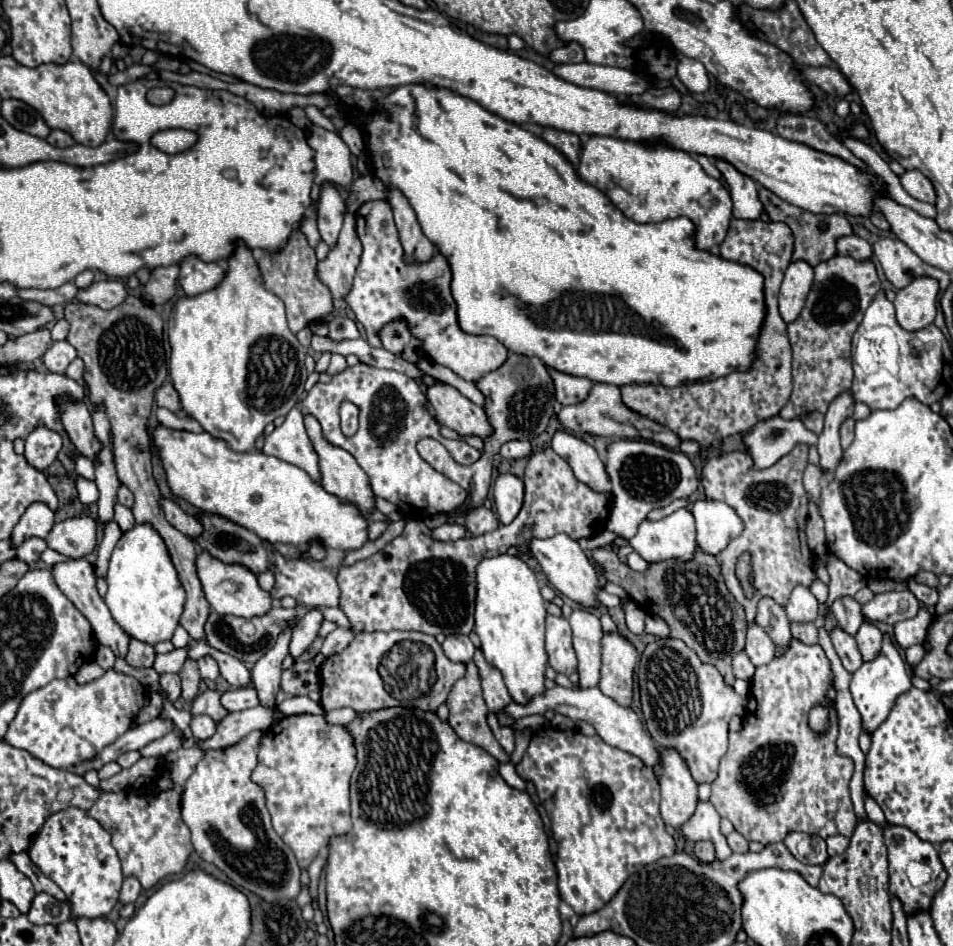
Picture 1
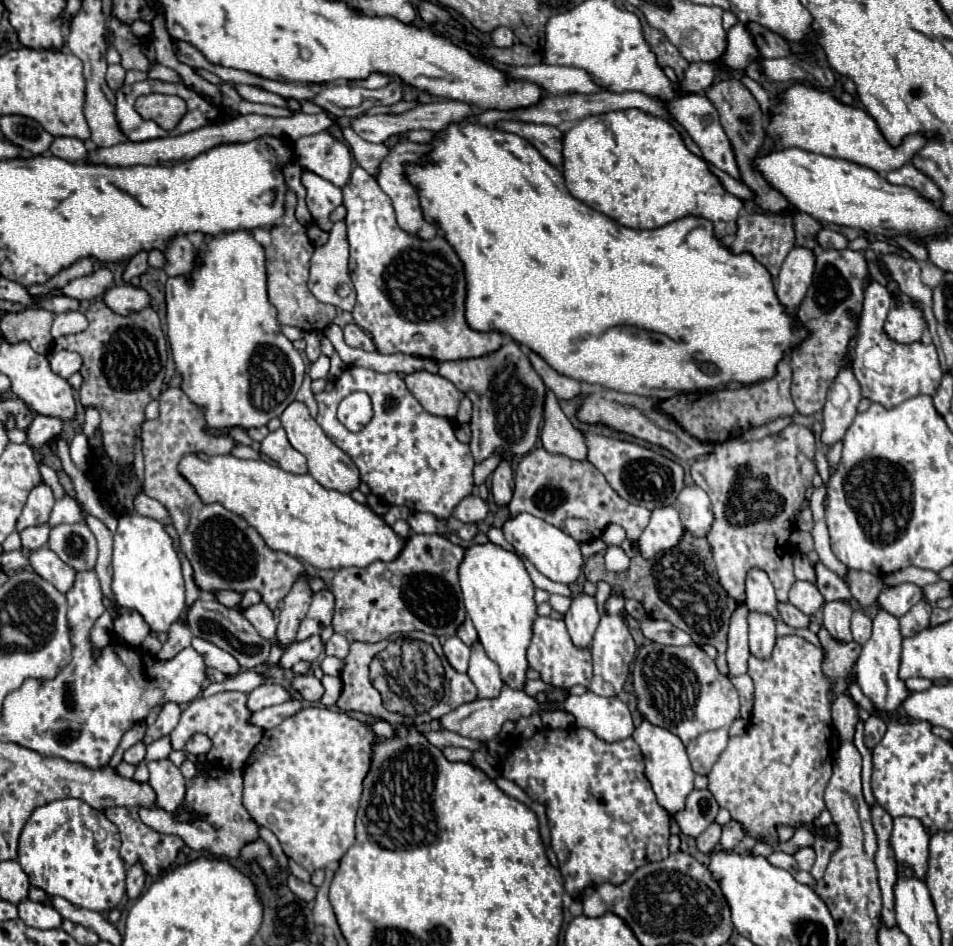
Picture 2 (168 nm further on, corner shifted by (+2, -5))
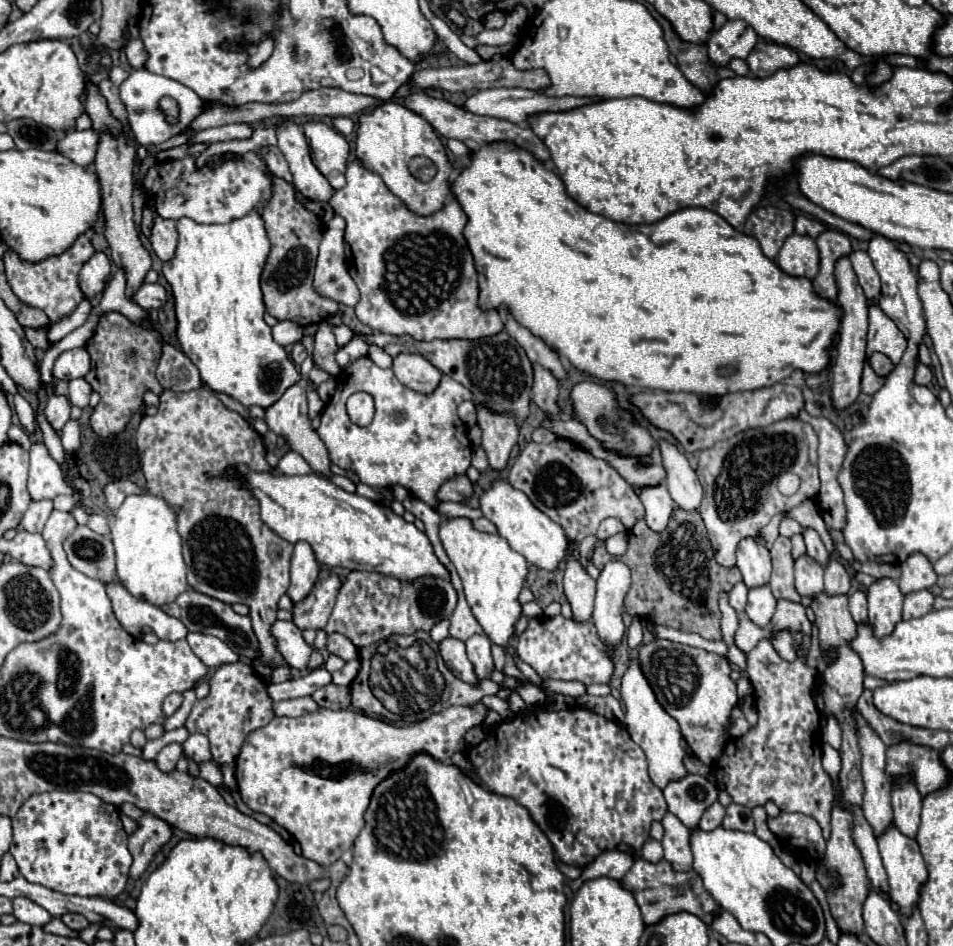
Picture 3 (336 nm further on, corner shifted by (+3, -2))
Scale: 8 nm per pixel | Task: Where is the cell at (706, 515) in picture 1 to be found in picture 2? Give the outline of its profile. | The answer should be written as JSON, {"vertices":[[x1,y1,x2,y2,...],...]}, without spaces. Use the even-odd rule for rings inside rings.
{"vertices":[[697,484,683,486,675,500,675,508,681,516,681,522,687,530,699,536,707,536,711,530,711,500,705,490,701,490]]}

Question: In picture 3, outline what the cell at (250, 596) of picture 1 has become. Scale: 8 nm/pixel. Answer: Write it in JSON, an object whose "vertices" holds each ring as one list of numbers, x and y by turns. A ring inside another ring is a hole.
{"vertices":[[276,619,270,627,270,635,276,639,276,647,290,667,300,671,306,669,312,647,306,645,306,641,302,639,302,631,294,627,292,621]]}

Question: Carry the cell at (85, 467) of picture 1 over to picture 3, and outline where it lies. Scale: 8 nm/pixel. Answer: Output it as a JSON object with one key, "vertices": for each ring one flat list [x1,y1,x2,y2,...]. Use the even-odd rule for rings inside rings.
{"vertices":[[68,421,62,429,62,445,64,445,64,451,74,457,74,451,78,451,80,447,80,427,78,427,78,421]]}

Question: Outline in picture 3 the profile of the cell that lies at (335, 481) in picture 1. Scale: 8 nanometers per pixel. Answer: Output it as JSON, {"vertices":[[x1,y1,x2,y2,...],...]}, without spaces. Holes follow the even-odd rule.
{"vertices":[[294,385,290,387,272,407,266,409,266,423,268,423,268,429,272,429,278,437,284,437,290,445,292,451,300,453,306,463,312,467,314,473,322,475,322,477,332,477,332,471,330,471,330,457,328,457,328,451,326,451,326,445,322,443,318,431,312,429,310,425,310,417,308,417,308,403,306,403,306,391,302,385]]}

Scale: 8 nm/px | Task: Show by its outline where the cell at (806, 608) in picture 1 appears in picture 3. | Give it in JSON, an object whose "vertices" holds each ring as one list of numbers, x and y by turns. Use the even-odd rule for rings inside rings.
{"vertices":[[808,555,800,557,794,565,794,577,796,577,796,591,802,597,814,597,820,595,824,589,824,569,810,559]]}

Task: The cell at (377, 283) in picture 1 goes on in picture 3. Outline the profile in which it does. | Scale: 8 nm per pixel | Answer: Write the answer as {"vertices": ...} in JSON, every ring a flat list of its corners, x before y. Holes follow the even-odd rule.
{"vertices":[[358,161,348,163,346,181,346,187,338,189,328,203,346,221,344,239,352,253,350,273,360,289,360,301,354,307,360,323,388,335,410,335,416,341,482,339,504,329,498,311,484,313,478,307,478,275,472,253,462,237,466,215,454,199,438,213,430,217,418,217,406,209,406,205,384,185,376,173,360,167]]}

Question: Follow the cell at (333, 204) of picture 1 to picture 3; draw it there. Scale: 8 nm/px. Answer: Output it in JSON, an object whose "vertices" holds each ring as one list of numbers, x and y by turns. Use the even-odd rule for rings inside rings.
{"vertices":[[282,121,276,127,276,135,278,149,284,153,294,175,294,185,302,191,306,199,328,201,336,191,334,187,330,187,330,183,326,183,326,177,314,167,306,137,302,135,302,127,294,121]]}

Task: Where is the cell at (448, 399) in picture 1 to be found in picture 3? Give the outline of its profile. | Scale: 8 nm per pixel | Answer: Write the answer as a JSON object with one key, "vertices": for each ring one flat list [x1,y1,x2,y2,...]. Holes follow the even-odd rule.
{"vertices":[[422,355,394,357,392,371,402,385,410,387,412,391,424,393,424,395,432,393,442,379,442,373,430,361,426,361]]}

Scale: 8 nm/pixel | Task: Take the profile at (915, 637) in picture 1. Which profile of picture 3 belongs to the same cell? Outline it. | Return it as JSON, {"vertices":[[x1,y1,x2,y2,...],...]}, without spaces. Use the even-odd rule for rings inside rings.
{"vertices":[[916,591,916,593,908,593,904,599,904,615,902,619,916,619,922,617,926,613,932,611,932,603,934,597,930,591]]}

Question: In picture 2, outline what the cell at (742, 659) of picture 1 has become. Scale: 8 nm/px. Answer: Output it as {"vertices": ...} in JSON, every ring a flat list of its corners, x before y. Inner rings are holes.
{"vertices":[[745,602,737,604,735,612,731,614,729,622,729,648,727,648,727,662,729,662,729,676,741,676,747,672,747,614,749,608]]}

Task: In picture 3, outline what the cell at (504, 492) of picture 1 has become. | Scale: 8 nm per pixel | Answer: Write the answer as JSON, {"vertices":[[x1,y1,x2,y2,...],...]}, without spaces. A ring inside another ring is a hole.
{"vertices":[[478,407,478,425,482,429,482,449,488,455,490,469,504,471,508,457,518,439,518,427,510,415,490,413,486,407]]}

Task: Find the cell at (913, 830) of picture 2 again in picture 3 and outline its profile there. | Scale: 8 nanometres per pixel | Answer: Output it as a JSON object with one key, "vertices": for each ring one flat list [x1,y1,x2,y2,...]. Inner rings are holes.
{"vertices":[[908,777,900,779,898,785,892,787,892,809,894,809,894,825,902,835,914,839,920,825,920,809,922,803,918,803,920,793,912,783,908,783]]}

